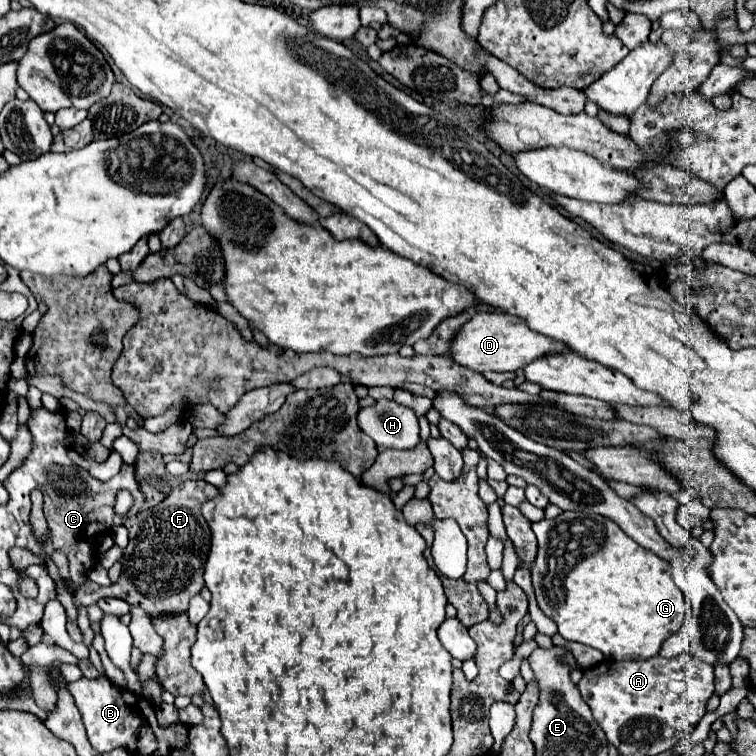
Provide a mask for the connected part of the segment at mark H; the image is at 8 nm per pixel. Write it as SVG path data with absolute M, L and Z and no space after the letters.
M378 399L374 407L360 409L358 427L372 437L378 447L386 449L410 451L420 441L420 427L414 411L388 399Z

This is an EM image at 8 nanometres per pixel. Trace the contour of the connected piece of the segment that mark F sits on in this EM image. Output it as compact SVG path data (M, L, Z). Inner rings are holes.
M204 479L186 481L172 489L172 493L156 507L144 509L124 521L130 531L130 543L122 557L122 573L116 585L100 589L94 581L86 579L74 593L74 605L92 605L100 597L120 597L132 605L140 605L150 617L158 613L182 613L188 601L204 587L204 565L210 549L210 527L202 517L202 505L220 495L220 489Z

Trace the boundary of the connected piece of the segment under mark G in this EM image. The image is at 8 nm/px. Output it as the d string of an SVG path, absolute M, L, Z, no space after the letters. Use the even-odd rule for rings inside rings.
M564 511L554 519L534 523L532 531L538 537L538 557L530 569L536 599L540 609L556 621L564 639L590 645L610 659L650 659L684 625L690 605L670 573L664 571L664 561L628 537L612 519Z

